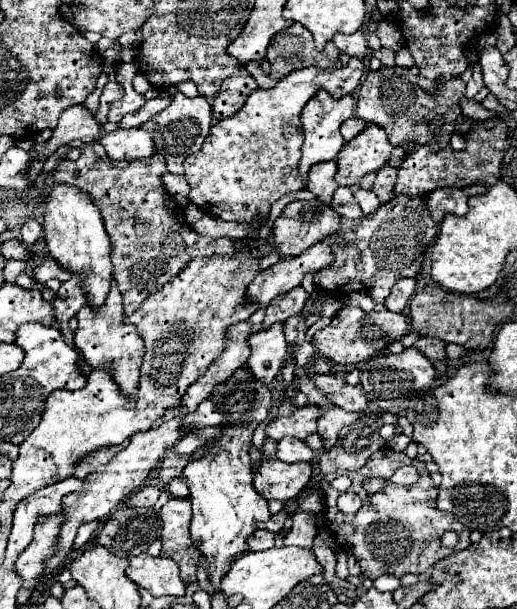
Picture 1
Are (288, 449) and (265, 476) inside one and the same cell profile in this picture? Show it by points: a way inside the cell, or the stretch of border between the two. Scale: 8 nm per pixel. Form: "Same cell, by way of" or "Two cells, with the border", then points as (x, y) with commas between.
Two cells, with the border (276, 458), (280, 461), (284, 461), (284, 463), (299, 463), (300, 461), (310, 462)

